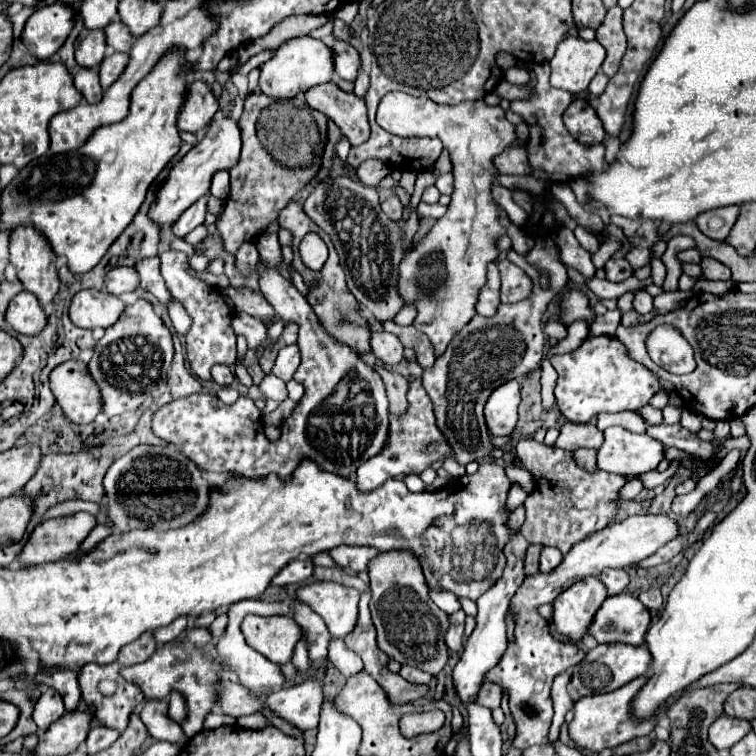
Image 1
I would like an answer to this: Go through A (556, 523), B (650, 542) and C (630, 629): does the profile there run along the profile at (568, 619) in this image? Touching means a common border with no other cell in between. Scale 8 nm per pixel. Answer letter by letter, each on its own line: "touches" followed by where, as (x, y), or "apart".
A: apart
B: touches (573, 584)
C: touches (595, 612)

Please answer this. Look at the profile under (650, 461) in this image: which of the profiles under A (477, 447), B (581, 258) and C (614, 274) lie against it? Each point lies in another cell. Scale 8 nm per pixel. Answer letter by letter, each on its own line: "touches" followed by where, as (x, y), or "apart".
A: apart
B: apart
C: apart

